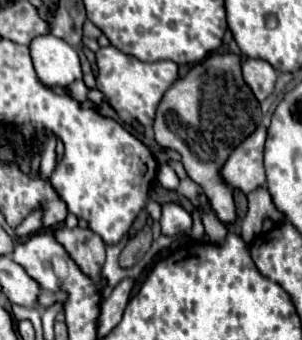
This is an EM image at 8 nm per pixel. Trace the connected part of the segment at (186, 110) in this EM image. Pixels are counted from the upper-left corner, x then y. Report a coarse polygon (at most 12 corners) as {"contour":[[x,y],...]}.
{"contour":[[211,53],[165,91],[155,141],[223,225],[221,169],[263,113],[241,57]]}

